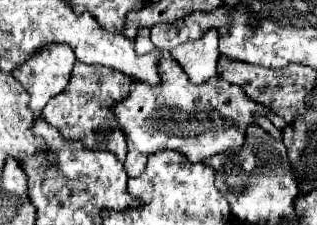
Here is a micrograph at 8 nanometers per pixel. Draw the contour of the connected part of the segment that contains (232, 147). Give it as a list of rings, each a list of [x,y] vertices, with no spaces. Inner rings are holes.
[[[147,27],[137,29],[135,43],[137,55],[159,53],[157,67],[165,67],[165,75],[155,89],[149,83],[133,81],[129,95],[111,107],[111,113],[127,137],[125,169],[129,177],[141,175],[147,155],[161,149],[177,149],[191,161],[201,161],[215,153],[237,153],[245,145],[245,125],[253,121],[253,115],[267,115],[263,105],[251,101],[241,87],[219,75],[201,85],[191,83],[181,67],[177,67],[173,55],[151,43]]]

